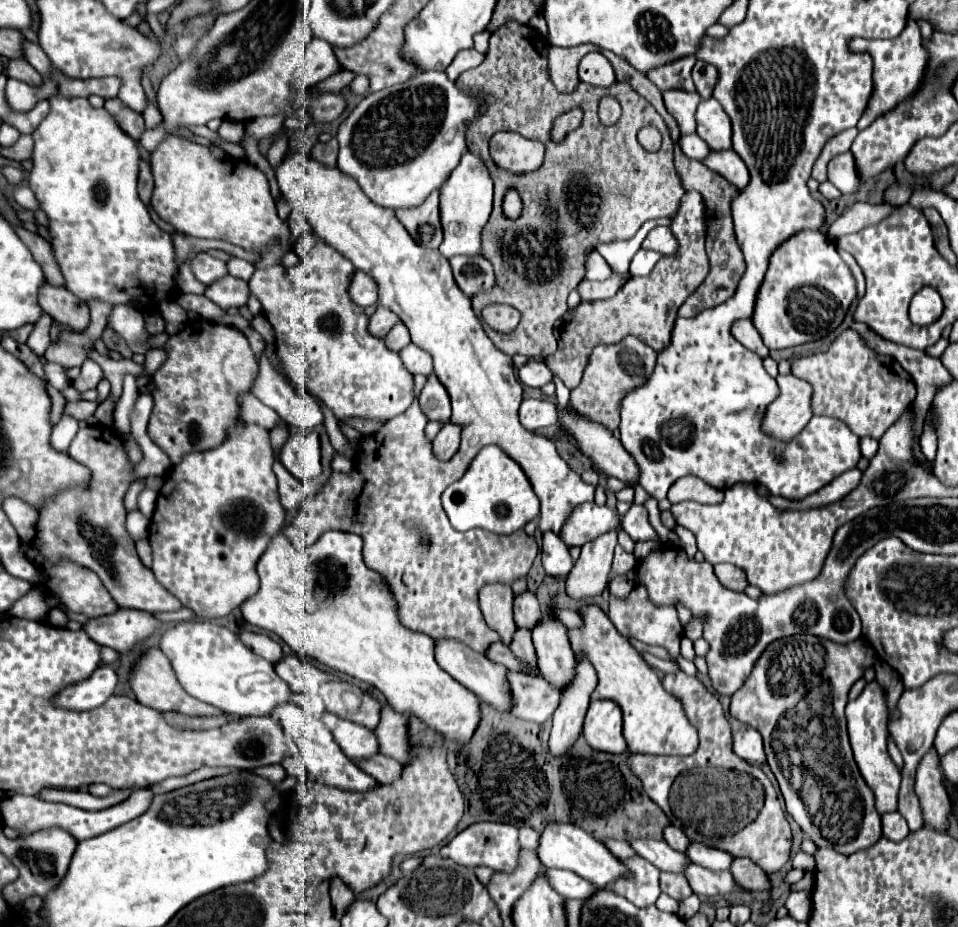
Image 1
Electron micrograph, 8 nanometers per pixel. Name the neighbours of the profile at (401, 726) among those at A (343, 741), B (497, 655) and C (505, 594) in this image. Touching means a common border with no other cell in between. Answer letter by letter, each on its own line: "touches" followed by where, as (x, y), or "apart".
A: touches (376, 741)
B: apart
C: apart

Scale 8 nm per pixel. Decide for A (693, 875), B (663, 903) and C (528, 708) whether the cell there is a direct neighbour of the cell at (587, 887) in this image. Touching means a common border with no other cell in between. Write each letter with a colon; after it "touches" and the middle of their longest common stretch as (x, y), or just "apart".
A: apart
B: apart
C: apart

